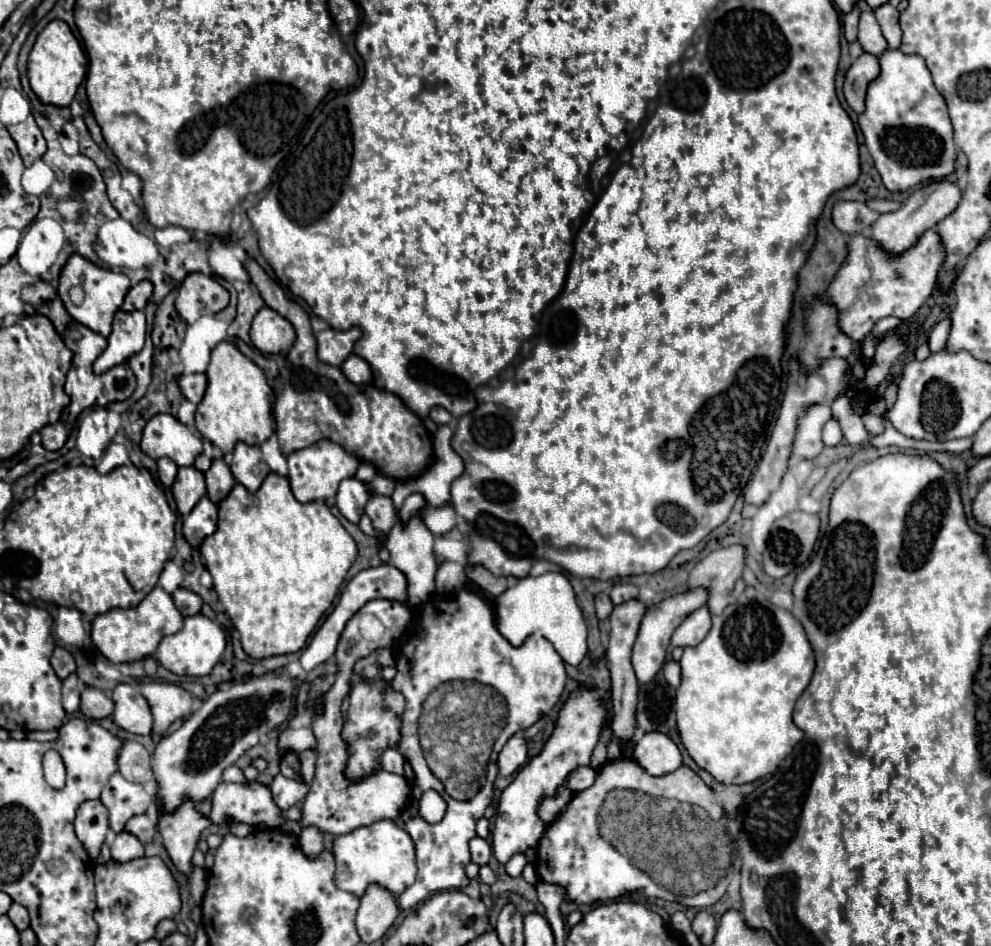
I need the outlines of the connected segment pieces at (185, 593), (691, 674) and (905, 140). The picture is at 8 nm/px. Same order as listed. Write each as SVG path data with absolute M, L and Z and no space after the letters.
M178 588L178 590L172 594L172 598L174 598L174 604L176 604L176 608L180 610L182 616L194 616L194 614L198 614L200 608L202 608L200 596L194 594L194 592L190 592L190 590Z
M758 596L758 600L754 600L750 604L732 602L730 606L726 606L724 614L712 616L712 630L708 632L708 636L698 646L684 648L680 666L682 666L682 684L678 686L674 697L674 712L676 714L678 732L680 738L682 738L682 744L688 750L688 754L692 756L692 760L700 768L704 768L706 772L710 772L718 782L724 782L724 784L754 782L754 780L758 780L758 778L774 772L780 766L780 762L802 740L802 730L792 722L792 710L794 710L796 700L806 690L806 686L808 686L808 682L812 678L815 669L815 657L812 648L808 646L808 638L804 634L804 628L800 626L800 622L796 622L796 618L788 610L782 610L782 608L770 604L764 596Z
M886 50L880 56L880 68L882 68L880 78L876 78L872 86L868 86L866 110L864 114L858 116L858 124L866 138L866 146L874 160L874 166L882 176L884 186L890 192L906 192L914 186L930 184L934 180L946 178L956 168L958 150L954 144L954 128L948 116L948 106L942 94L936 90L924 60L916 54L904 54L900 50Z

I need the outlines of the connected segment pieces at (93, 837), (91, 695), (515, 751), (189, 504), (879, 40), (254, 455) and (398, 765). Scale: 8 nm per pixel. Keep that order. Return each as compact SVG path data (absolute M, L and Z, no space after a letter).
M86 800L78 806L74 818L74 832L94 864L98 864L100 848L109 829L108 808L100 800Z
M84 688L80 710L86 718L100 720L114 712L114 702L106 692L102 692L98 688Z
M514 734L498 754L498 776L514 774L524 764L526 758L528 758L526 740L522 738L522 734Z
M194 466L188 468L178 468L178 476L176 482L172 486L174 492L174 500L178 506L178 512L182 516L190 514L192 508L196 506L196 502L206 496L206 484L204 484L204 474L200 470L196 470Z
M862 12L862 16L860 16L858 42L862 44L864 52L874 54L874 56L880 56L888 48L888 42L882 36L882 30L880 30L872 12Z
M238 442L232 456L234 456L232 462L230 462L232 476L236 478L236 482L246 486L248 492L256 492L270 472L266 462L262 460L260 448Z
M386 748L386 750L380 754L380 764L382 764L382 768L388 770L388 772L402 774L404 758L402 758L402 754L400 754L396 748Z

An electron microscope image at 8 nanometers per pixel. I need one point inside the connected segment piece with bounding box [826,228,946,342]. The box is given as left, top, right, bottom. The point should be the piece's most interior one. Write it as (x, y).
(871, 285)

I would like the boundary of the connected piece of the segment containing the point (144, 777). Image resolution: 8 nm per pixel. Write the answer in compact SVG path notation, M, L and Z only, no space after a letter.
M126 740L122 746L122 752L118 756L118 770L130 782L150 784L154 780L150 754L142 744L132 740Z

